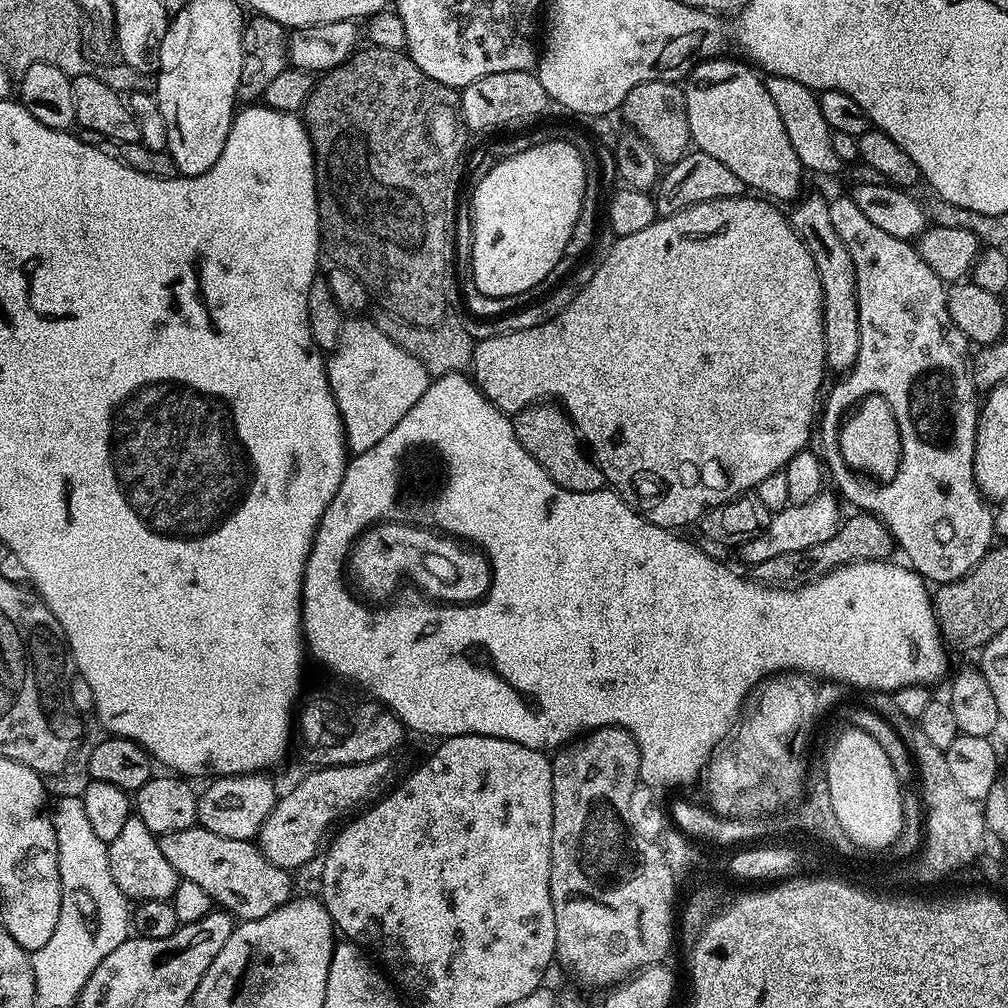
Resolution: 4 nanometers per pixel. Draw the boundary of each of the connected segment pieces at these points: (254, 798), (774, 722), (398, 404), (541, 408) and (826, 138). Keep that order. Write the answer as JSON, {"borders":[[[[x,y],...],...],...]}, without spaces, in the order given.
{"borders":[[[[245,774],[242,776],[215,777],[205,792],[198,795],[199,827],[210,830],[214,834],[222,834],[222,838],[255,841],[260,835],[262,822],[274,810],[278,799],[278,791],[272,785],[268,774]]],[[[780,672],[760,681],[745,700],[733,736],[729,739],[727,746],[721,749],[716,755],[713,755],[708,763],[704,783],[706,782],[706,790],[710,798],[710,802],[708,801],[709,810],[722,817],[722,819],[758,821],[769,816],[768,814],[776,813],[782,806],[790,803],[793,799],[794,802],[799,801],[806,792],[806,784],[804,786],[802,782],[806,776],[806,764],[804,762],[806,758],[805,742],[809,738],[816,720],[839,704],[842,698],[842,691],[844,691],[844,688],[839,681],[818,681],[815,677],[809,676],[808,673],[804,672]]],[[[345,319],[342,334],[338,338],[338,346],[333,348],[326,360],[330,390],[334,394],[334,402],[340,411],[344,427],[344,442],[349,453],[355,454],[370,450],[370,446],[383,445],[385,439],[393,435],[394,426],[406,418],[406,410],[426,394],[430,383],[430,374],[426,366],[414,354],[398,346],[371,319]]],[[[541,402],[524,408],[513,417],[519,444],[546,470],[556,485],[576,493],[592,493],[605,487],[606,481],[594,460],[585,452],[579,433],[567,413],[557,405]]],[[[769,75],[764,85],[770,98],[774,98],[774,106],[778,106],[782,126],[786,126],[786,138],[790,138],[790,146],[794,146],[794,154],[798,154],[798,162],[802,162],[804,169],[809,173],[817,172],[820,176],[832,176],[836,171],[841,171],[838,154],[834,154],[830,146],[830,129],[826,118],[822,118],[817,93],[802,86],[802,82],[785,76]]]]}

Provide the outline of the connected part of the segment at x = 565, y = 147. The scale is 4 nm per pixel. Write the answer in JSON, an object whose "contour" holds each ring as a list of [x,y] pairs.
{"contour":[[[545,138],[541,142],[533,142],[530,147],[521,152],[507,156],[504,160],[499,160],[491,170],[475,181],[476,189],[472,192],[472,210],[470,209],[471,231],[472,231],[472,259],[470,267],[472,269],[472,280],[478,282],[478,290],[487,296],[524,296],[531,288],[536,288],[540,284],[540,276],[552,276],[556,271],[558,262],[566,250],[566,242],[570,242],[570,234],[574,234],[574,222],[578,222],[578,214],[582,210],[582,202],[589,191],[590,181],[588,172],[584,169],[582,158],[578,150],[570,142],[565,140],[554,140]]]}

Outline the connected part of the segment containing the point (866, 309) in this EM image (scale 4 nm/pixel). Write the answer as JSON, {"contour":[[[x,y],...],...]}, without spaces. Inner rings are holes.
{"contour":[[[844,194],[836,201],[833,199],[828,209],[830,223],[838,238],[842,238],[846,250],[850,250],[858,294],[860,349],[854,366],[843,375],[848,382],[880,382],[888,386],[888,510],[870,510],[872,488],[866,482],[842,482],[848,474],[846,468],[860,468],[860,464],[848,460],[852,454],[846,456],[840,448],[822,450],[826,472],[835,491],[845,501],[848,499],[853,509],[883,520],[895,547],[908,555],[907,563],[913,572],[933,585],[949,584],[982,562],[985,554],[993,548],[996,536],[993,505],[981,496],[974,478],[976,423],[980,421],[981,401],[978,396],[976,400],[978,385],[968,356],[970,342],[950,318],[945,281],[930,270],[909,241],[894,238],[894,234],[886,234],[886,230],[874,226],[874,222],[858,210],[851,195]]]}

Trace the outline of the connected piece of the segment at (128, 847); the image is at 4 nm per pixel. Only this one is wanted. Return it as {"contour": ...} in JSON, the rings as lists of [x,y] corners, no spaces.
{"contour":[[[135,814],[129,816],[126,826],[118,833],[118,838],[108,845],[110,858],[110,874],[114,882],[118,882],[118,890],[128,897],[129,901],[166,900],[171,901],[174,890],[181,882],[179,874],[166,862],[160,849],[157,836],[146,830],[146,822],[142,822]]]}

